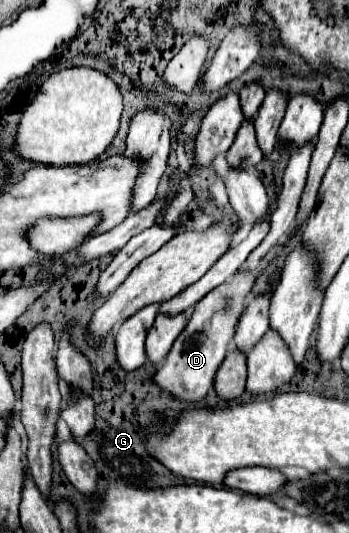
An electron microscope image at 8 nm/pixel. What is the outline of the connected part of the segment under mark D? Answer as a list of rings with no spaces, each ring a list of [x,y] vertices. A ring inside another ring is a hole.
[[[236,272],[230,280],[208,292],[196,306],[194,312],[186,324],[186,328],[180,332],[176,342],[172,344],[164,364],[154,372],[152,382],[172,398],[178,398],[182,402],[196,404],[204,400],[208,390],[214,386],[214,376],[226,356],[228,344],[232,342],[234,328],[238,322],[238,316],[242,314],[242,304],[246,296],[250,294],[254,280],[258,274],[254,272]]]

